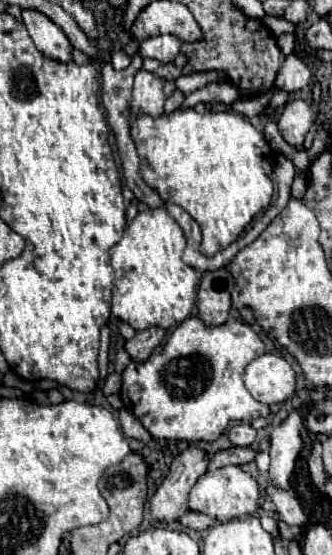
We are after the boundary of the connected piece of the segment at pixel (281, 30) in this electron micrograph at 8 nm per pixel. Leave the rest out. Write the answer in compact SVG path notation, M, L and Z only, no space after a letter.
M265 16L263 24L273 32L273 36L281 36L281 34L293 34L297 38L297 26L293 22L287 22L285 18L273 18L273 16Z

